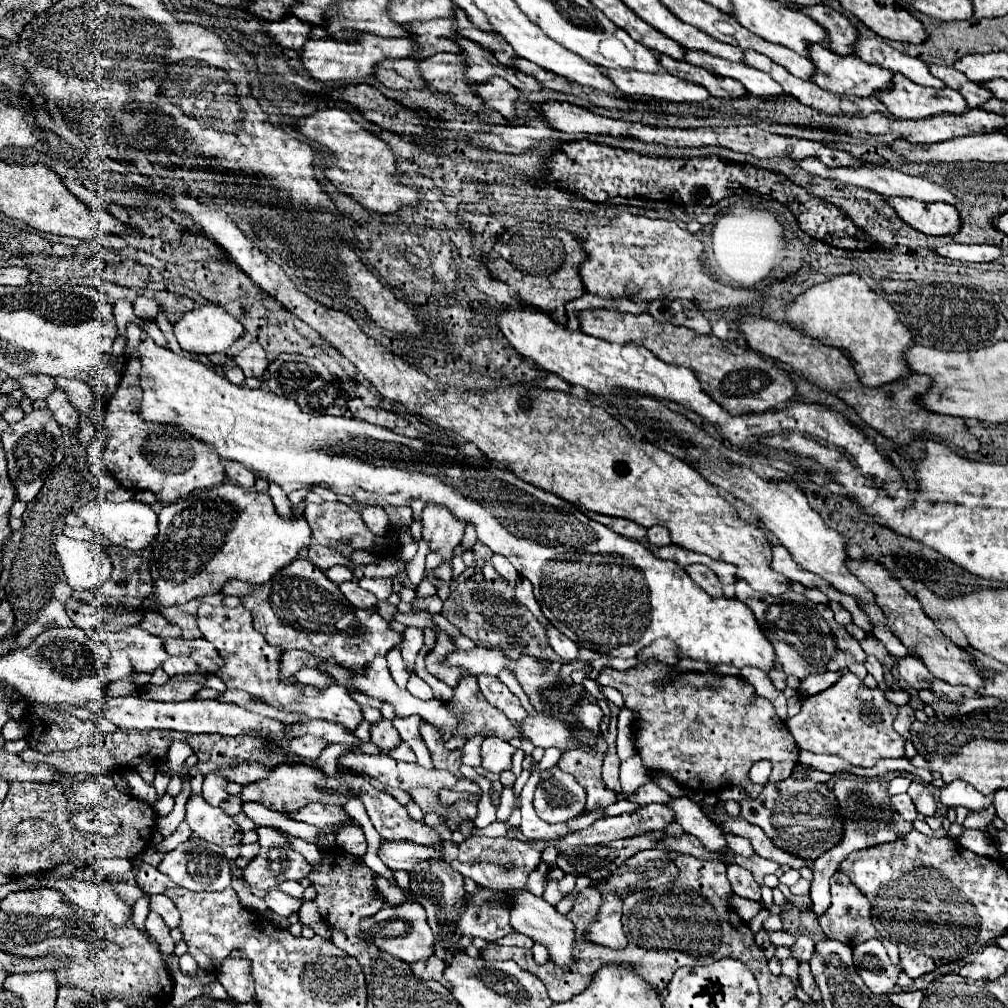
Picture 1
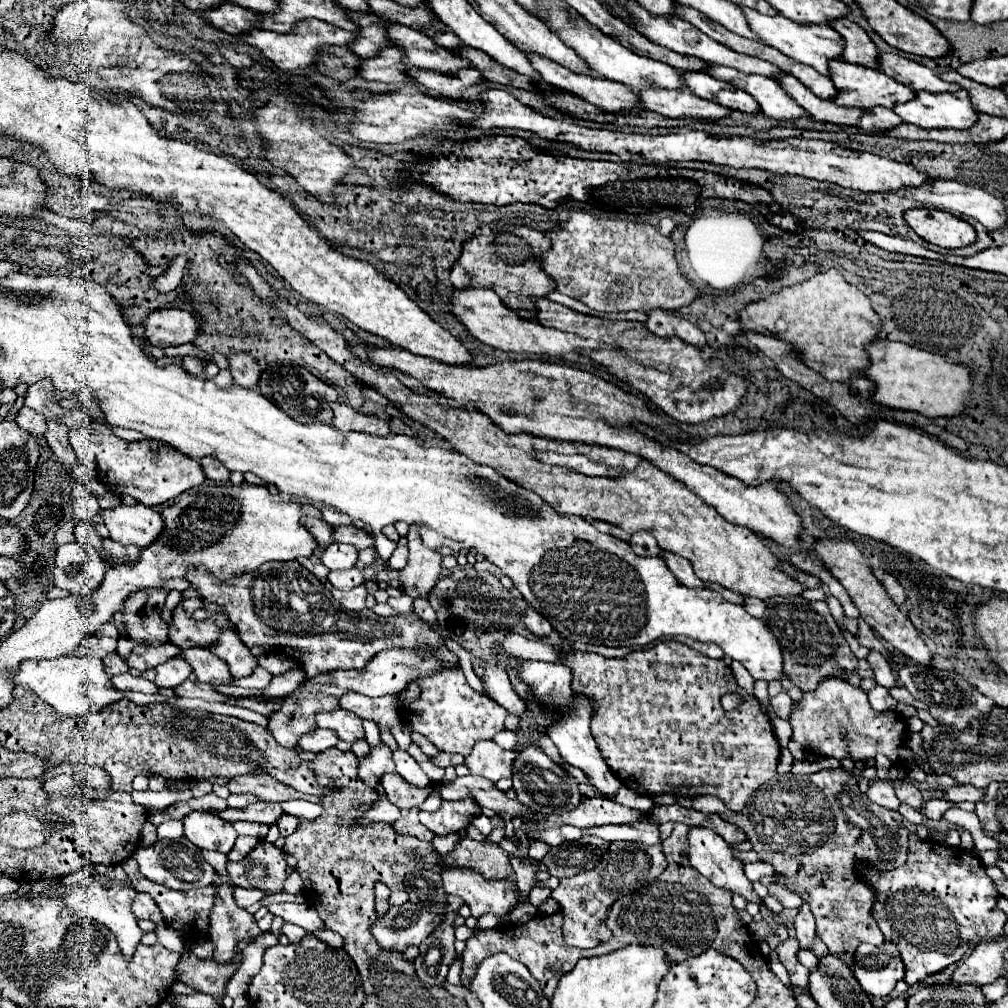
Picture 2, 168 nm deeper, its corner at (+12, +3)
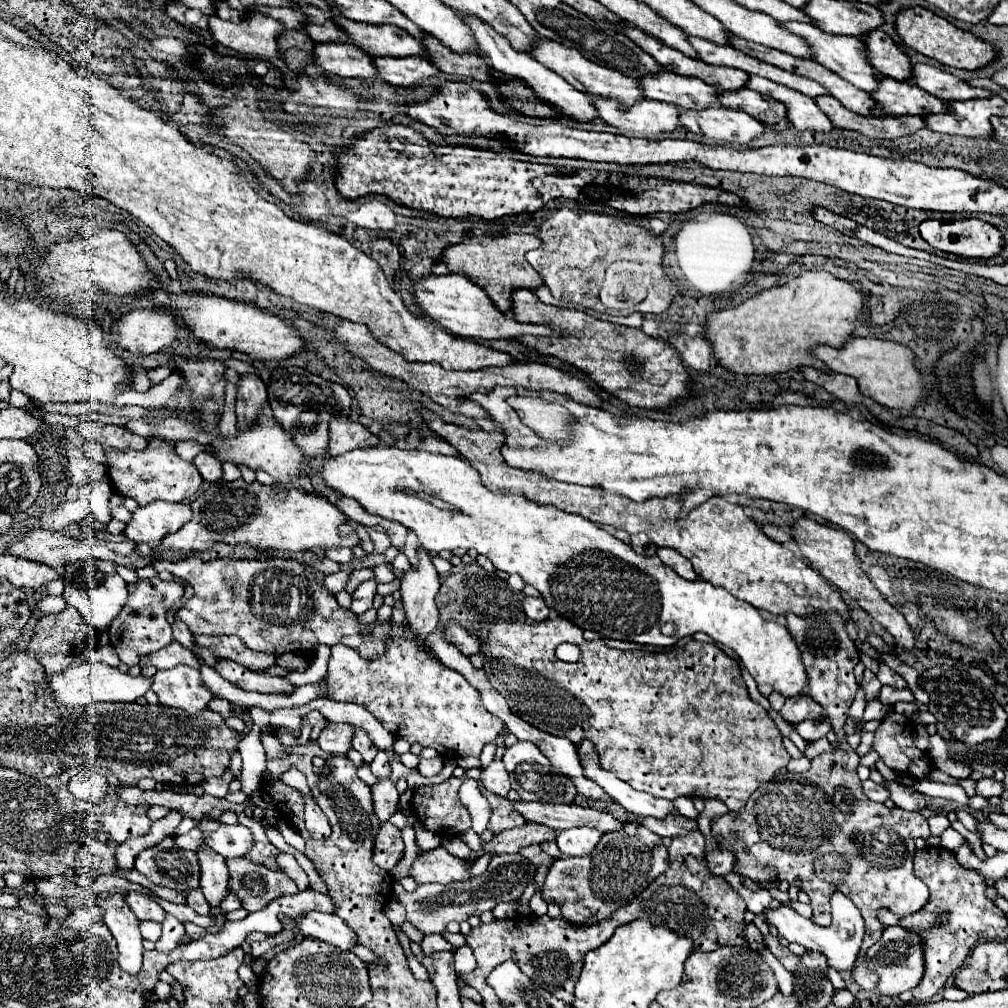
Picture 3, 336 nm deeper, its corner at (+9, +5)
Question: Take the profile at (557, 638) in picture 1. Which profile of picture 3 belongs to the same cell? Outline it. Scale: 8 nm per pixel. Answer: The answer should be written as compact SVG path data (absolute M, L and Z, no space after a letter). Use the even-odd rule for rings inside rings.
M526 598L524 600L524 612L530 622L544 622L548 620L548 608L542 602L542 598Z

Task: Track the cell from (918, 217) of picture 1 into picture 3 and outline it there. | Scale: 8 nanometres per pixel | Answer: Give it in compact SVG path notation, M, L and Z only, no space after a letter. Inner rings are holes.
M978 218L962 220L924 220L920 224L922 238L942 252L952 252L966 258L996 256L1004 242L1000 232Z

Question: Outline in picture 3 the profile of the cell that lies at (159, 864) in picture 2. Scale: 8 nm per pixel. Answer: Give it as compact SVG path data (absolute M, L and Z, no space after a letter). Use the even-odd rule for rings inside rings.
M172 836L138 854L134 868L156 886L192 890L200 886L200 864L194 850L184 850Z

